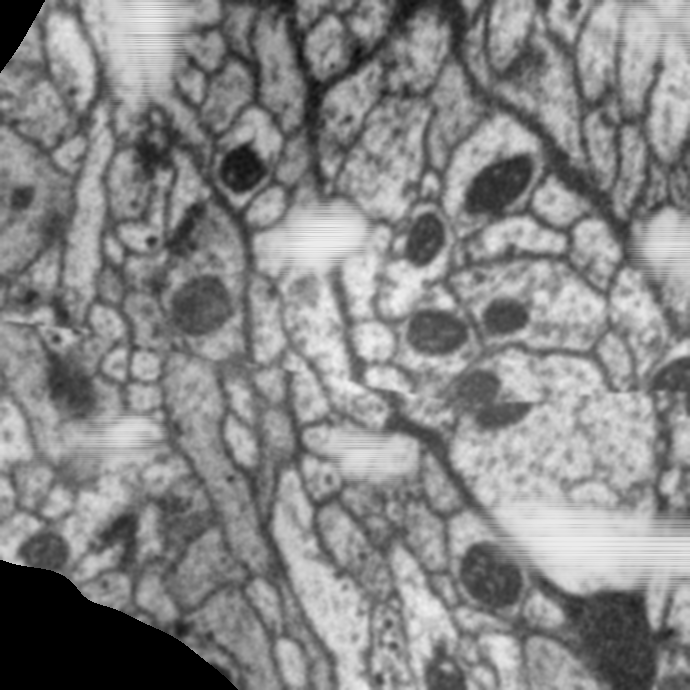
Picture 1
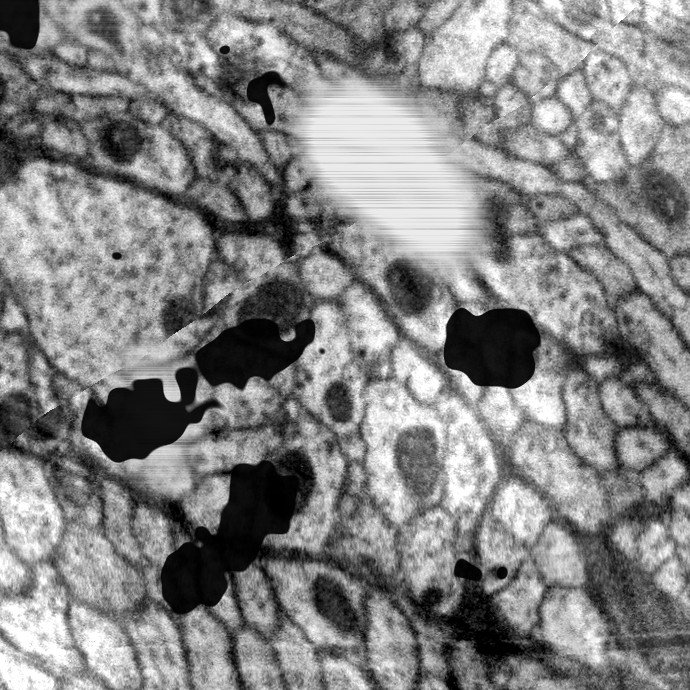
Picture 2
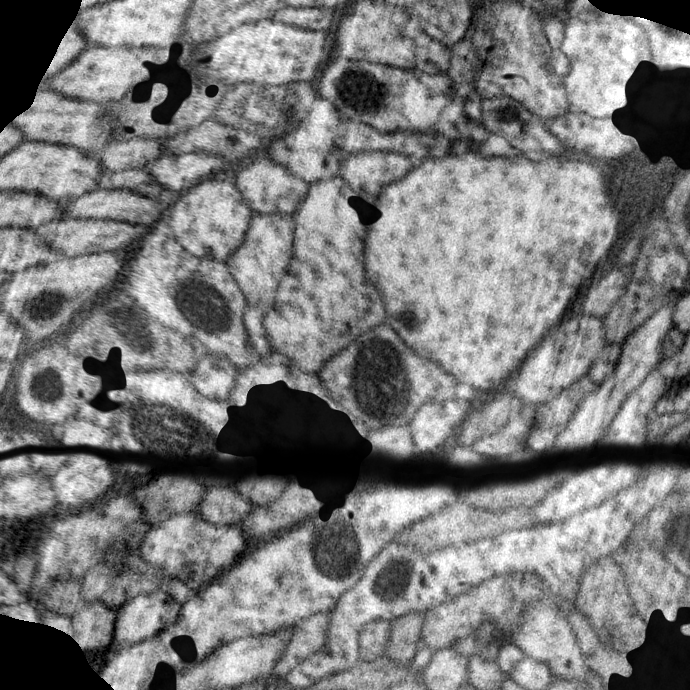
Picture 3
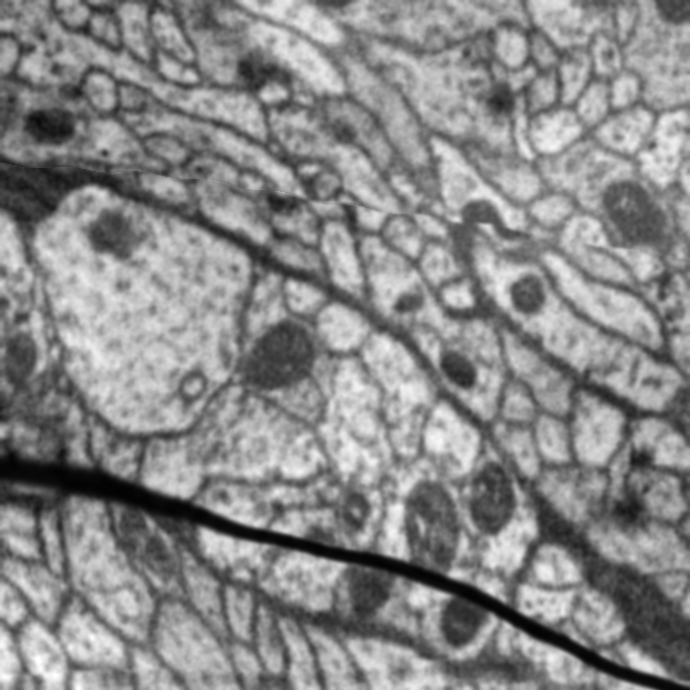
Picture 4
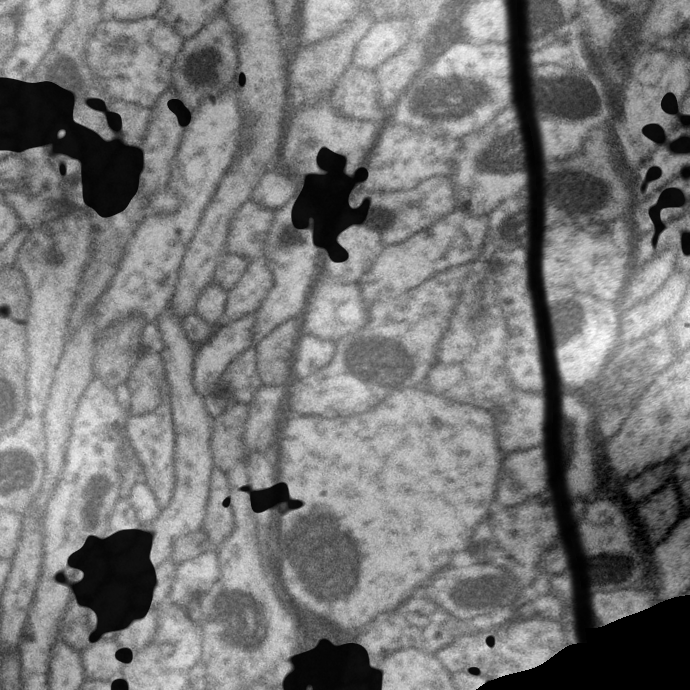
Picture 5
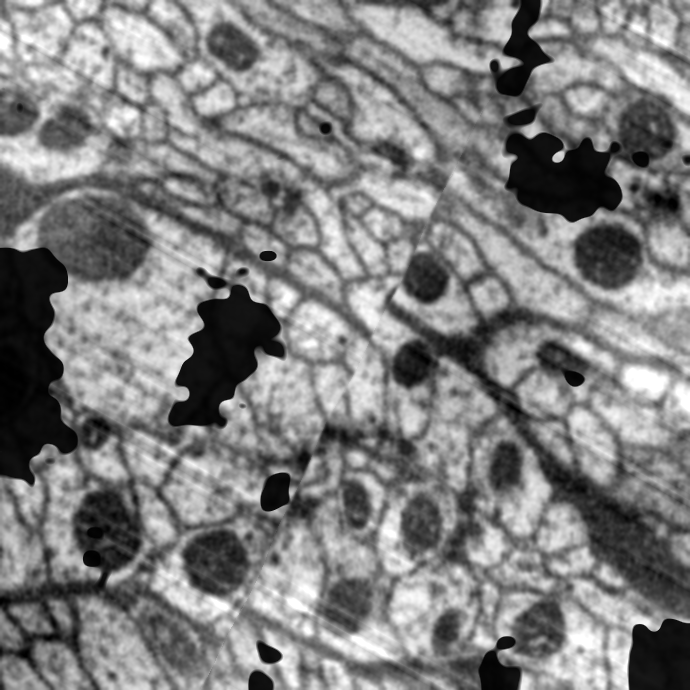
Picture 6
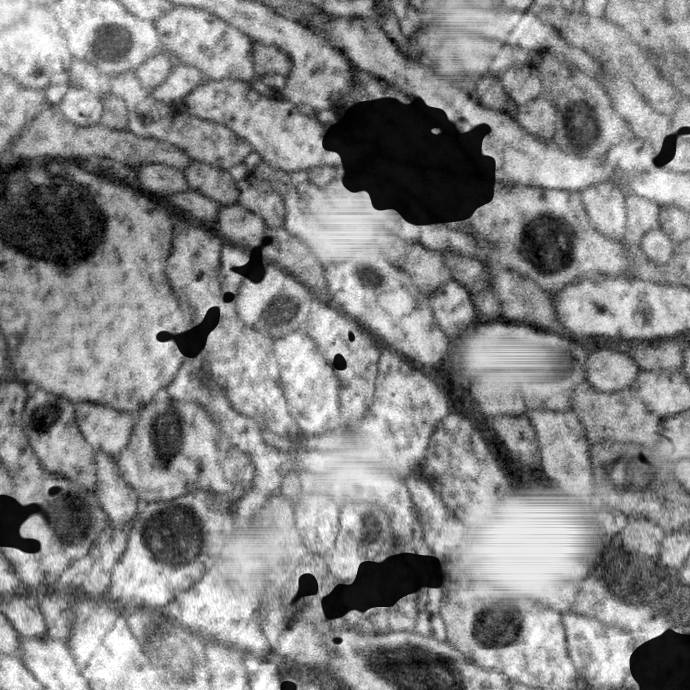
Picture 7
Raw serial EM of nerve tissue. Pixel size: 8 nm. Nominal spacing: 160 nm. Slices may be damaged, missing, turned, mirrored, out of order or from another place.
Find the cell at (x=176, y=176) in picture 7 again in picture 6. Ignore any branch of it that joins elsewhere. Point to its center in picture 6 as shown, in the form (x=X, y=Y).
(x=190, y=191)

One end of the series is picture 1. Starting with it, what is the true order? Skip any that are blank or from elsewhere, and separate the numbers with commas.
1, 2, 3, 4, 5, 6, 7

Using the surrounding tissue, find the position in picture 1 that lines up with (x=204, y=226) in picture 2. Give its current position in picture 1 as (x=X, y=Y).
(x=455, y=451)

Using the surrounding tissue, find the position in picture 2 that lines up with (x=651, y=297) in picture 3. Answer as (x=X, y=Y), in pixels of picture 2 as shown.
(x=78, y=103)

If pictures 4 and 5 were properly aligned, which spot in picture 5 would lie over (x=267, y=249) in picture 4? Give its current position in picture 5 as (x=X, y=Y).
(x=276, y=405)

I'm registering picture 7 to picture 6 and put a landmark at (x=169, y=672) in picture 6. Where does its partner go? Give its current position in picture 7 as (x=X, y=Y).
(x=138, y=648)

